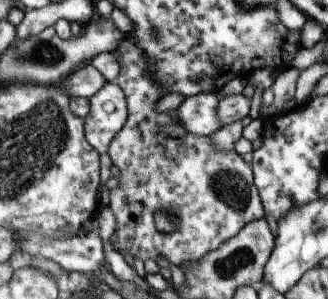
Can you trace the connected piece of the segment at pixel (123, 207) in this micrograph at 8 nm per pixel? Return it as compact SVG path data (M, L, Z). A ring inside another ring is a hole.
M127 35L117 47L117 60L120 71L117 84L127 96L128 114L123 130L115 136L109 146L109 158L119 168L119 186L109 190L108 207L117 221L117 228L110 237L111 246L121 254L131 254L139 260L167 260L183 270L189 270L209 252L217 250L221 244L233 238L248 222L263 218L265 210L255 183L253 170L237 151L217 150L211 140L204 136L189 134L177 118L177 112L171 109L165 112L157 110L157 102L163 97L163 90L155 86L155 80L149 72L149 58L143 54L135 38ZM155 212L177 214L175 232L163 234L155 230Z

